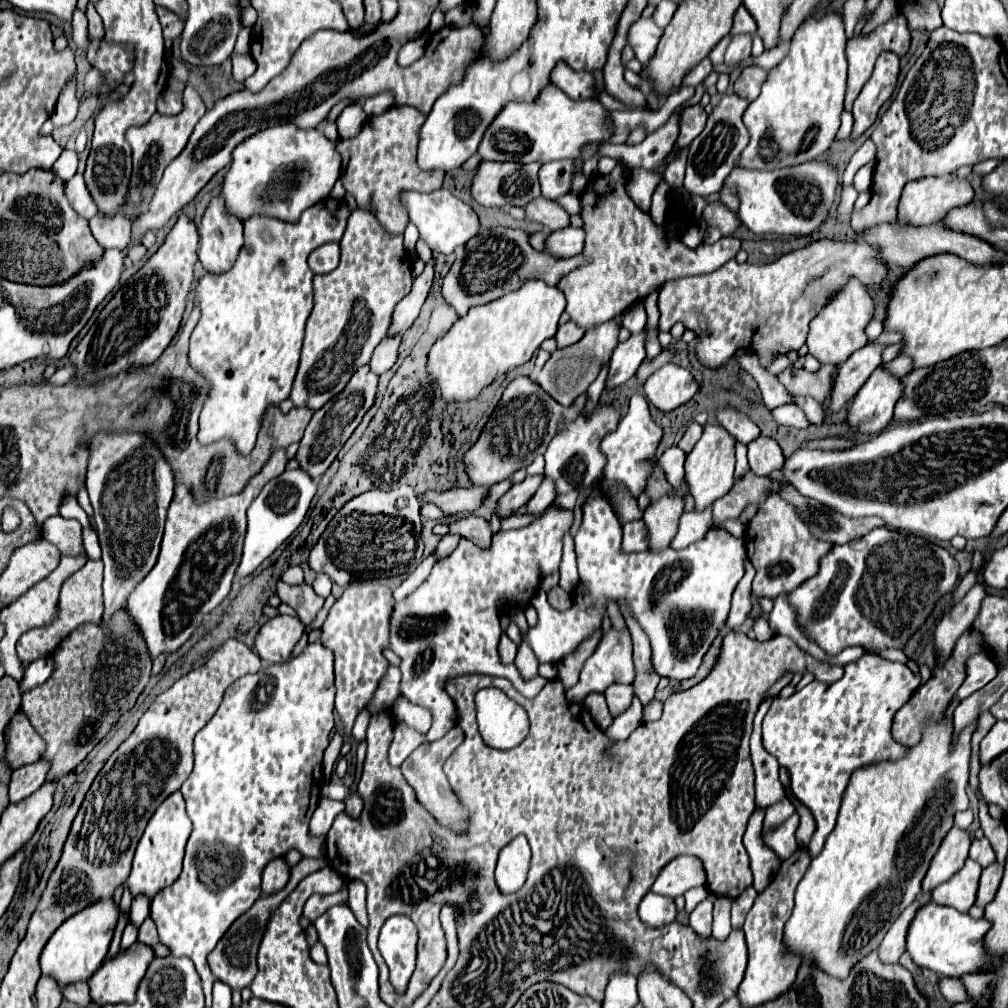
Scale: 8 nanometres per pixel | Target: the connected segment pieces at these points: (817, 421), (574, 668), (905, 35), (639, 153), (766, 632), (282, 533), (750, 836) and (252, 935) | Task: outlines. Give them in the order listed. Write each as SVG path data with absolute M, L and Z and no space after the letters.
M807 398L803 412L805 412L809 422L814 425L821 425L828 414L826 407L813 398Z
M595 630L595 632L589 636L589 640L583 642L583 646L581 646L579 650L571 652L565 660L559 662L559 678L563 680L563 684L565 684L567 690L577 684L579 672L581 672L585 660L595 652L595 648L597 648L601 636L603 636L603 632L601 632L601 630Z
M901 12L893 20L875 28L869 36L855 36L847 42L847 48L845 48L845 56L849 64L847 94L845 94L847 112L851 110L855 98L859 96L861 88L869 80L877 56L887 48L895 50L895 54L899 57L903 56L909 48L909 28Z
M699 84L695 88L695 96L681 104L671 118L655 132L651 132L647 136L645 142L637 144L637 146L627 146L627 144L610 144L606 146L602 144L598 153L591 159L585 160L583 164L583 173L587 179L590 179L598 172L598 159L602 156L613 156L615 160L623 162L625 168L643 168L649 172L659 172L665 164L665 158L669 156L669 152L673 152L673 146L677 142L679 136L679 118L681 118L681 110L687 106L693 106L701 100L701 96L705 94L705 86Z
M757 618L757 620L755 620L755 624L753 624L753 628L751 628L751 632L749 632L747 636L749 636L749 638L755 638L755 640L765 642L765 640L771 640L771 638L775 636L775 632L769 628L769 624L767 624L767 620L765 620L765 618Z
M285 470L281 476L269 480L259 496L253 500L253 504L247 510L247 536L245 536L245 548L243 548L243 558L239 564L239 576L249 576L265 558L269 558L303 522L311 500L317 492L315 480L299 470Z
M755 812L749 820L747 832L743 836L743 844L747 848L747 854L751 858L751 870L753 870L753 888L761 894L767 884L777 874L777 868L781 866L781 860L761 842L761 830L763 830L763 812Z
M321 856L321 858L303 858L297 866L291 868L291 878L289 878L287 886L281 892L259 898L253 904L253 908L249 908L249 912L245 912L243 916L239 916L233 922L233 928L229 928L229 932L225 932L225 940L221 940L221 944L217 944L217 948L209 954L209 966L211 966L211 972L217 976L217 980L229 984L233 990L243 990L253 982L253 978L257 974L257 948L259 948L261 936L263 936L263 932L267 928L267 920L269 920L271 912L297 888L297 884L305 876L309 876L309 874L313 874L313 872L325 868L325 866L327 866L325 856Z

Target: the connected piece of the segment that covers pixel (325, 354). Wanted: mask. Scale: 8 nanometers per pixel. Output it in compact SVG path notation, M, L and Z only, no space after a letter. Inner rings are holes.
M357 208L347 224L347 230L339 242L341 246L341 262L339 268L325 276L315 276L315 306L307 320L305 328L305 342L301 350L301 364L297 378L293 382L291 400L295 406L309 406L309 408L321 408L325 406L341 388L349 382L353 372L361 366L365 366L371 360L373 348L387 336L387 330L391 326L393 310L399 300L405 298L405 294L411 288L411 268L409 260L411 256L403 248L403 236L389 234L379 220L369 214L367 210Z

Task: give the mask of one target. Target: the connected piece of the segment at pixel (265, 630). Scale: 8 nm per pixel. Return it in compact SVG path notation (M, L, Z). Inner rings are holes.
M277 616L263 624L255 638L257 656L269 664L285 664L303 634L303 622L291 616Z

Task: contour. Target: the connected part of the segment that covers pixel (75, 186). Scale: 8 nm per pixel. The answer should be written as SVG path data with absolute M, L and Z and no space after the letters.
M81 172L81 176L75 174L69 182L65 182L65 194L69 196L73 210L77 210L87 220L97 214L97 206L95 206L93 198L85 186L85 180L83 180L83 172Z

